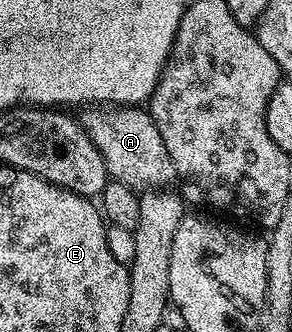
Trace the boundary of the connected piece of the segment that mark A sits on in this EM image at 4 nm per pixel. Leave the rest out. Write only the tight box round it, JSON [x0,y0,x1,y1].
[80,104,178,192]

